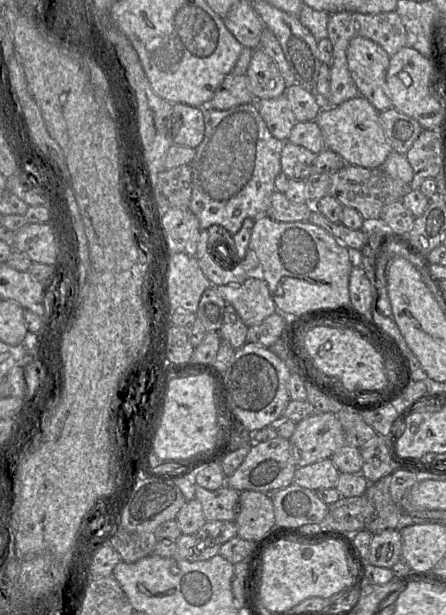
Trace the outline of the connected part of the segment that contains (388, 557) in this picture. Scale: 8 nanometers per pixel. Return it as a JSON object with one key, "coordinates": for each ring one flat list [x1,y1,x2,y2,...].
{"coordinates":[[385,529,379,533,372,533,368,563,391,568,401,559,401,533,395,529]]}

